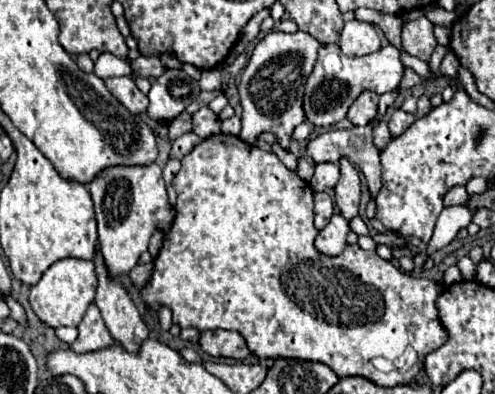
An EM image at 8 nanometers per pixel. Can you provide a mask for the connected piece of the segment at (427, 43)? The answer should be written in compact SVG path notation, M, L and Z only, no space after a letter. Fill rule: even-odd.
M420 17L416 21L406 21L402 27L402 49L404 53L428 61L436 43L432 21L428 17Z

